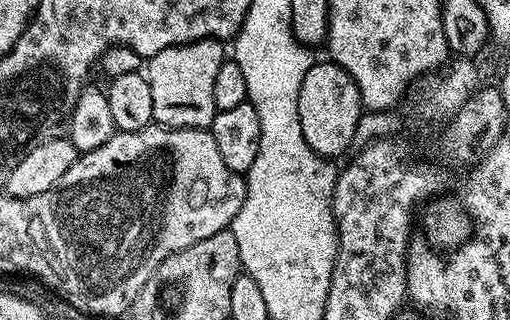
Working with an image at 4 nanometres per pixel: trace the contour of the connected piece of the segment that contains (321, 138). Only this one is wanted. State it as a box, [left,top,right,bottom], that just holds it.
[297,61,364,159]

